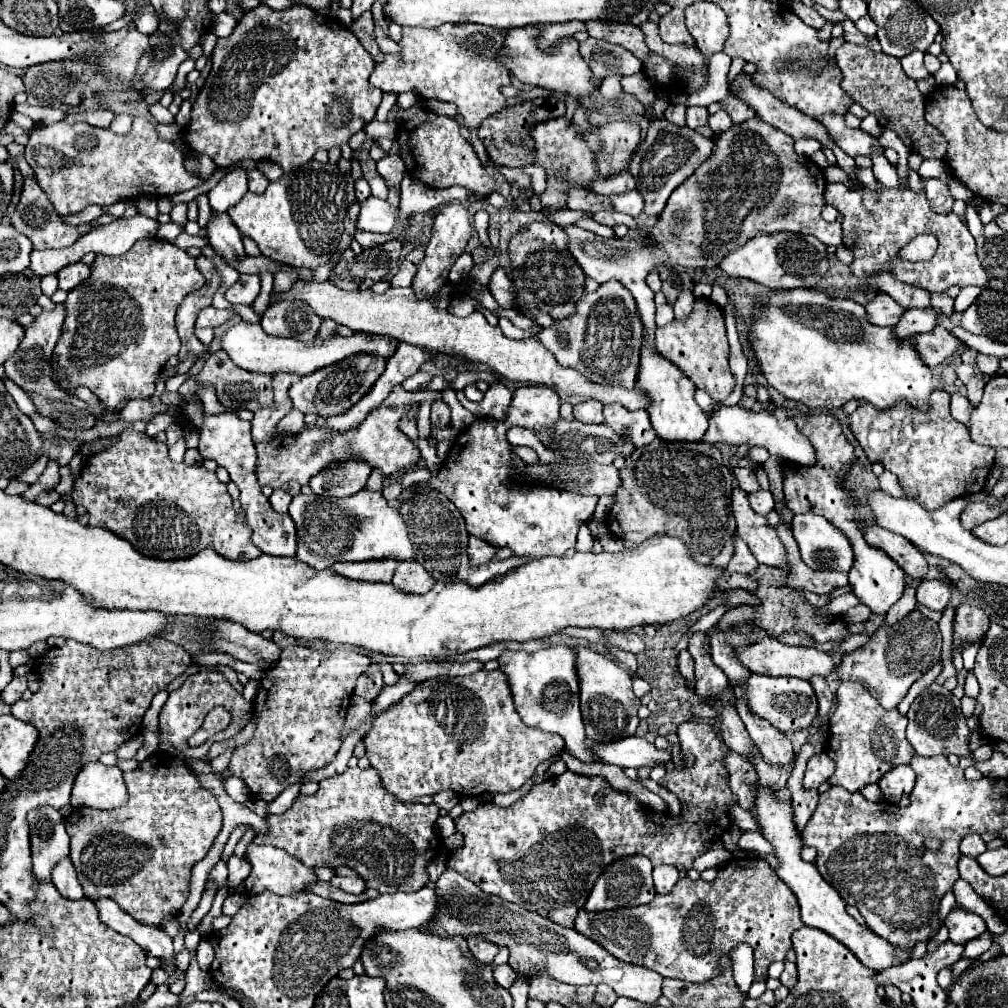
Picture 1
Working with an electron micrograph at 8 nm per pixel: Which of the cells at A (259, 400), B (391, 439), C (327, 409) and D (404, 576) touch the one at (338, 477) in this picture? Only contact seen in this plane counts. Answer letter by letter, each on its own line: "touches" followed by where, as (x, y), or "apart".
A: apart
B: touches (341, 464)
C: apart
D: apart

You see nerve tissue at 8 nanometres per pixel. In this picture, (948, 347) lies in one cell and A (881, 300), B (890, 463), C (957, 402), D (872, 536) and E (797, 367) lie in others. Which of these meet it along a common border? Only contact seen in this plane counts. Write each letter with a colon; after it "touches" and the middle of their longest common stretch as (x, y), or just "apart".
A: apart
B: apart
C: apart
D: apart
E: touches (920, 354)

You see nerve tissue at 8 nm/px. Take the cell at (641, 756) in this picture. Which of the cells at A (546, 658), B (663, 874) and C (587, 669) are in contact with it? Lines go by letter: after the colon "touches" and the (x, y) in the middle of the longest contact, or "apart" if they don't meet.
A: touches (595, 751)
B: apart
C: touches (612, 741)

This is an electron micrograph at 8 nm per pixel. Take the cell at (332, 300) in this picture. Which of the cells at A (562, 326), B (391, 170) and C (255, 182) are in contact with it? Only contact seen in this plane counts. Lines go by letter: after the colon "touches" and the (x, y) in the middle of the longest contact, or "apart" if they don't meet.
A: touches (577, 369)
B: apart
C: apart

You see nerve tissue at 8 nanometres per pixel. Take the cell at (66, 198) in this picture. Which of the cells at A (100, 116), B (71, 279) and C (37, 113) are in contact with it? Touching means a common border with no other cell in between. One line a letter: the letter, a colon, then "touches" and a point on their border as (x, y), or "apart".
A: touches (97, 125)
B: apart
C: touches (50, 123)

